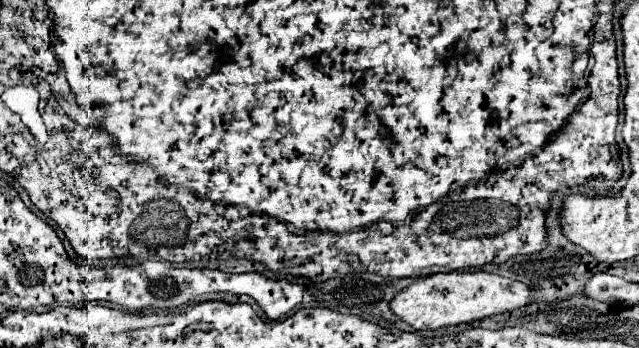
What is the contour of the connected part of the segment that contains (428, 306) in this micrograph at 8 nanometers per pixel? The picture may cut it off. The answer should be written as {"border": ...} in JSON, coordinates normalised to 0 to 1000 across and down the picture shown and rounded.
{"border":[[[687,782],[656,799],[631,828],[612,862],[609,885],[624,920],[643,931],[649,948],[684,948],[693,937],[740,925],[759,908],[809,891],[828,874],[837,845],[840,839],[828,833],[822,816],[768,782]]]}

